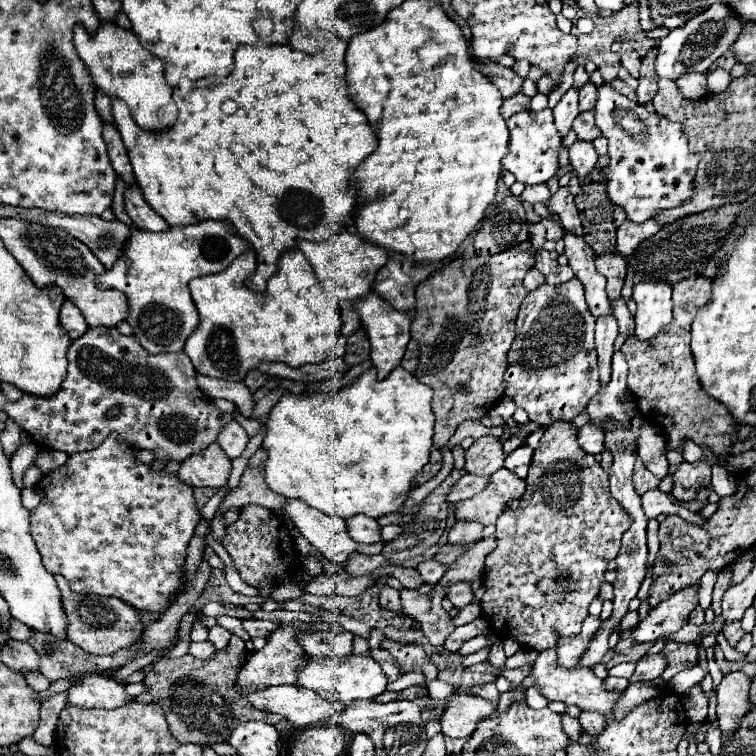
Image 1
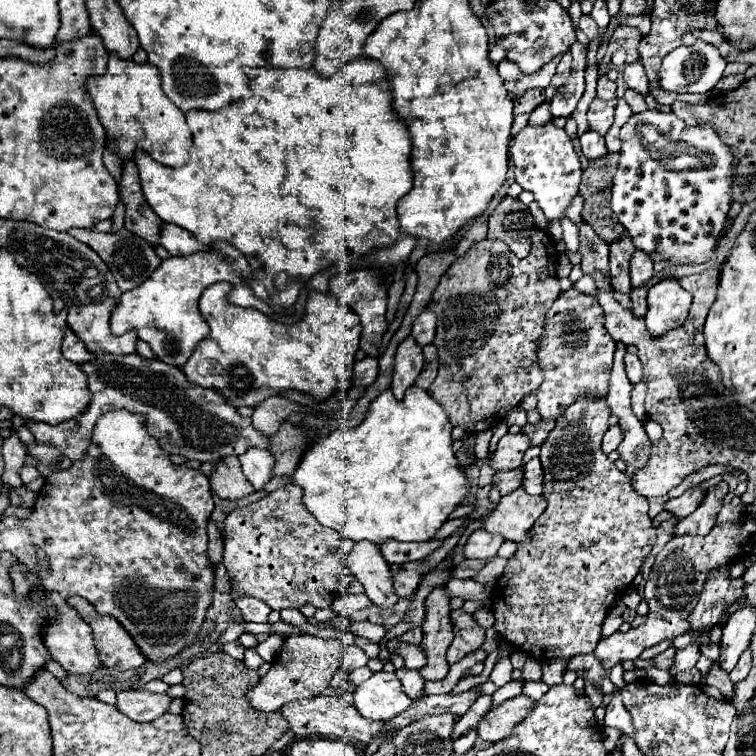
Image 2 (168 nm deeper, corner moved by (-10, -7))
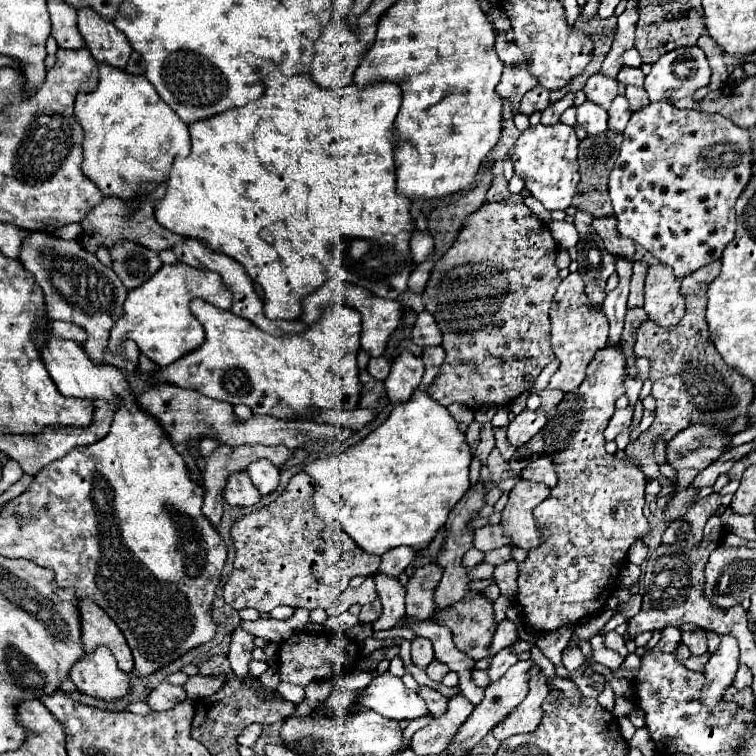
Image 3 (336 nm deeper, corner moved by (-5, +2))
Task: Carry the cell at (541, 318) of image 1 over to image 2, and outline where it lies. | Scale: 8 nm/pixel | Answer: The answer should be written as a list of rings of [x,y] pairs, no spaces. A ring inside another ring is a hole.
[[[569,289],[559,295],[547,313],[545,335],[541,343],[541,367],[545,381],[537,391],[537,409],[543,419],[557,419],[579,395],[605,397],[607,379],[613,367],[617,343],[605,329],[605,313],[593,295]]]

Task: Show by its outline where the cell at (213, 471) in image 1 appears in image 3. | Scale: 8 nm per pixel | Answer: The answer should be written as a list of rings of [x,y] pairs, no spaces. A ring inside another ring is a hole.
[[[242,470],[238,474],[230,474],[224,486],[224,500],[230,506],[254,506],[260,500],[262,494],[254,490],[254,484],[250,476]]]

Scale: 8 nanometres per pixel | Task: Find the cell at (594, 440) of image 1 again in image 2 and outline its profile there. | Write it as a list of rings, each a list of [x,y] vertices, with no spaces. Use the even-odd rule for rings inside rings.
[[[619,425],[609,427],[609,431],[607,431],[607,433],[605,433],[605,437],[603,437],[603,451],[605,451],[605,453],[615,451],[615,449],[619,447],[621,439],[623,439],[623,429],[621,429]]]

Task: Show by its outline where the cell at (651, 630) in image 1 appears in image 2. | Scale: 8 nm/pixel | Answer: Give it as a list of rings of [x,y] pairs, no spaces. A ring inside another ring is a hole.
[[[729,567],[713,569],[705,581],[705,591],[699,597],[699,603],[695,611],[691,613],[691,629],[709,629],[719,623],[719,617],[723,611],[737,601],[739,597],[745,597],[745,591],[729,591],[731,587],[745,587],[745,581],[739,577],[737,581],[731,581]]]

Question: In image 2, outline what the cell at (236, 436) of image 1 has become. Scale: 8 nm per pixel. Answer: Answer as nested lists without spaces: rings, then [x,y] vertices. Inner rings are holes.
[[[251,447],[243,457],[239,457],[243,473],[247,481],[261,491],[273,477],[273,467],[275,467],[275,457],[267,451],[257,451],[257,447]]]

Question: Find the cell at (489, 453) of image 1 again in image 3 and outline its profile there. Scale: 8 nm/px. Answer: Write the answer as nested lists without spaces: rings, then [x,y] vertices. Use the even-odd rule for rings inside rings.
[[[524,410],[510,422],[506,432],[508,442],[512,446],[524,446],[532,436],[536,436],[544,428],[544,424],[546,424],[546,414]]]

